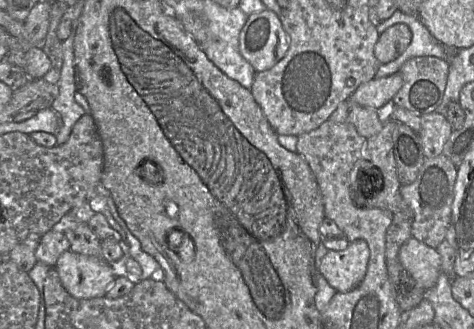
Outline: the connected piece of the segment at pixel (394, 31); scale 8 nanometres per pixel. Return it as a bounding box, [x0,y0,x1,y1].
[374,24,412,64]

